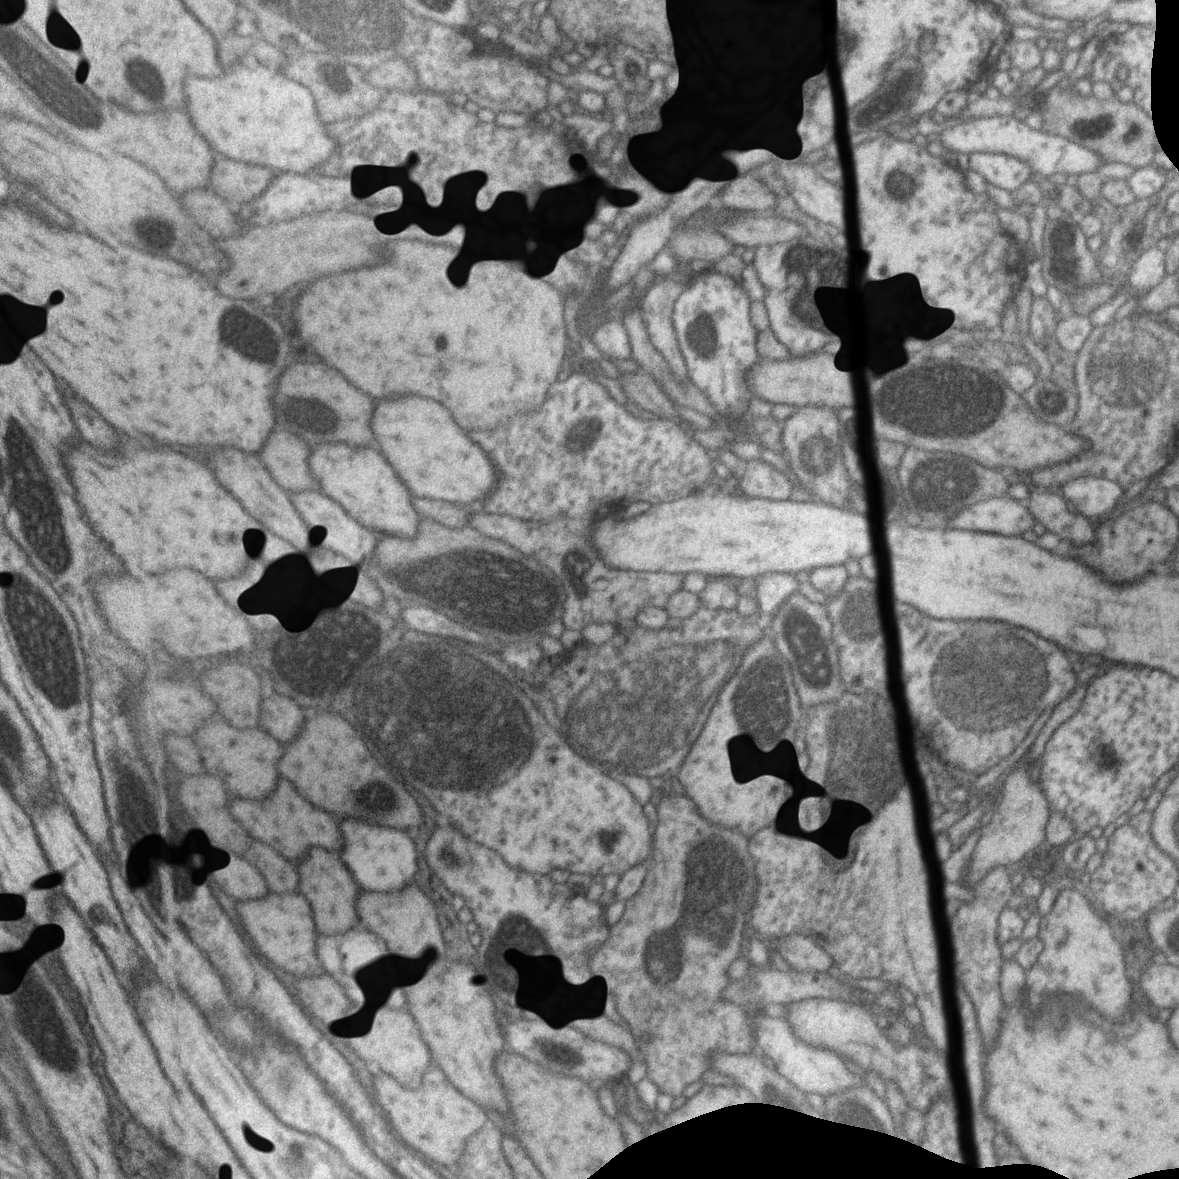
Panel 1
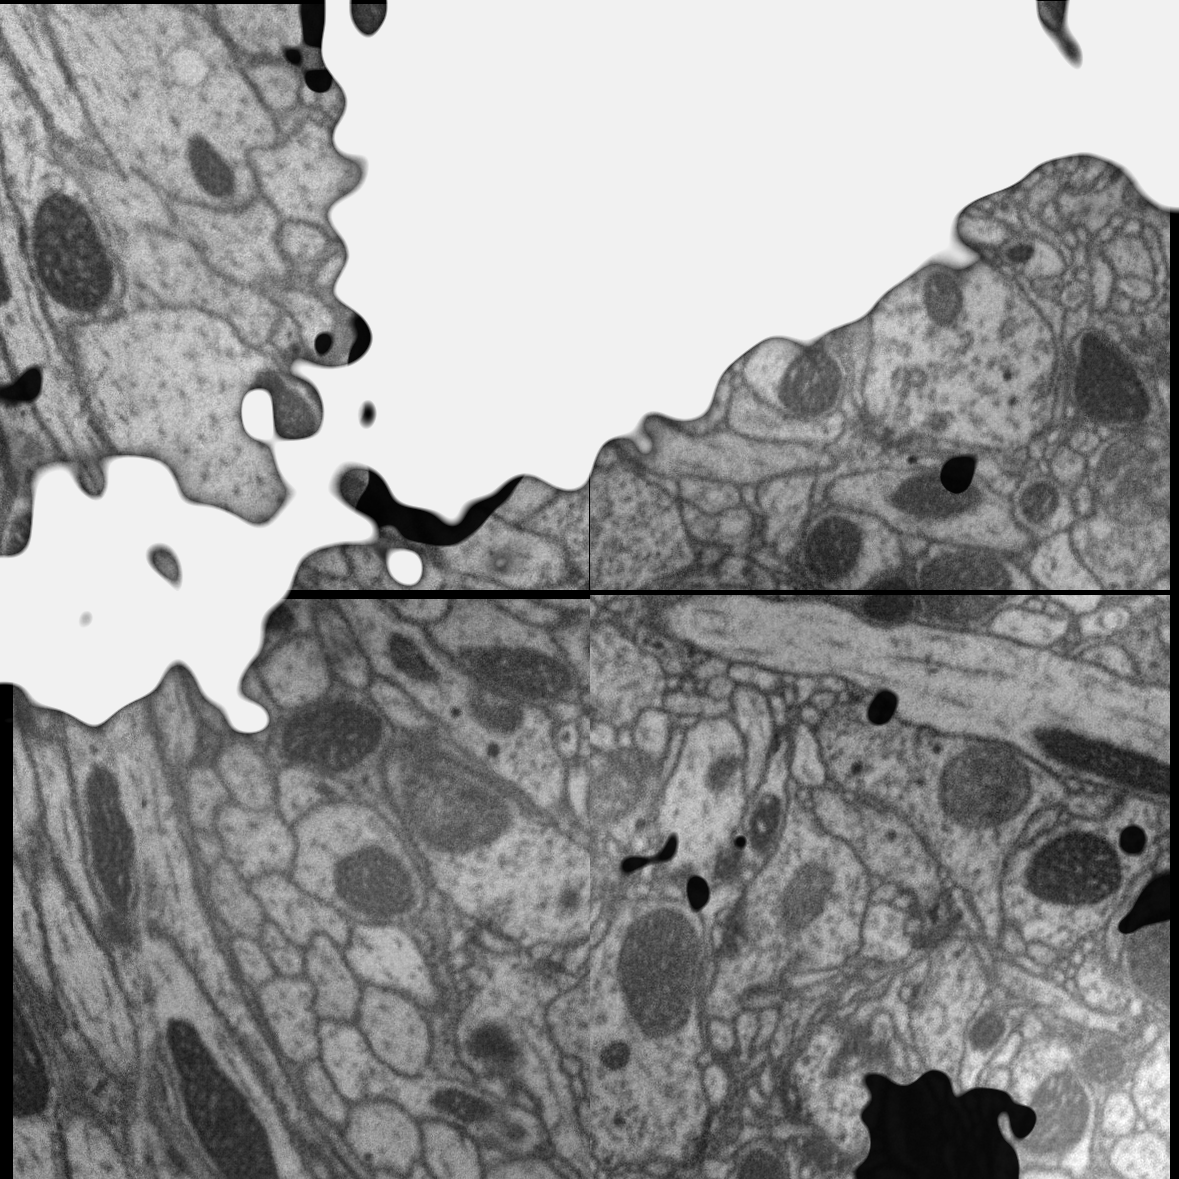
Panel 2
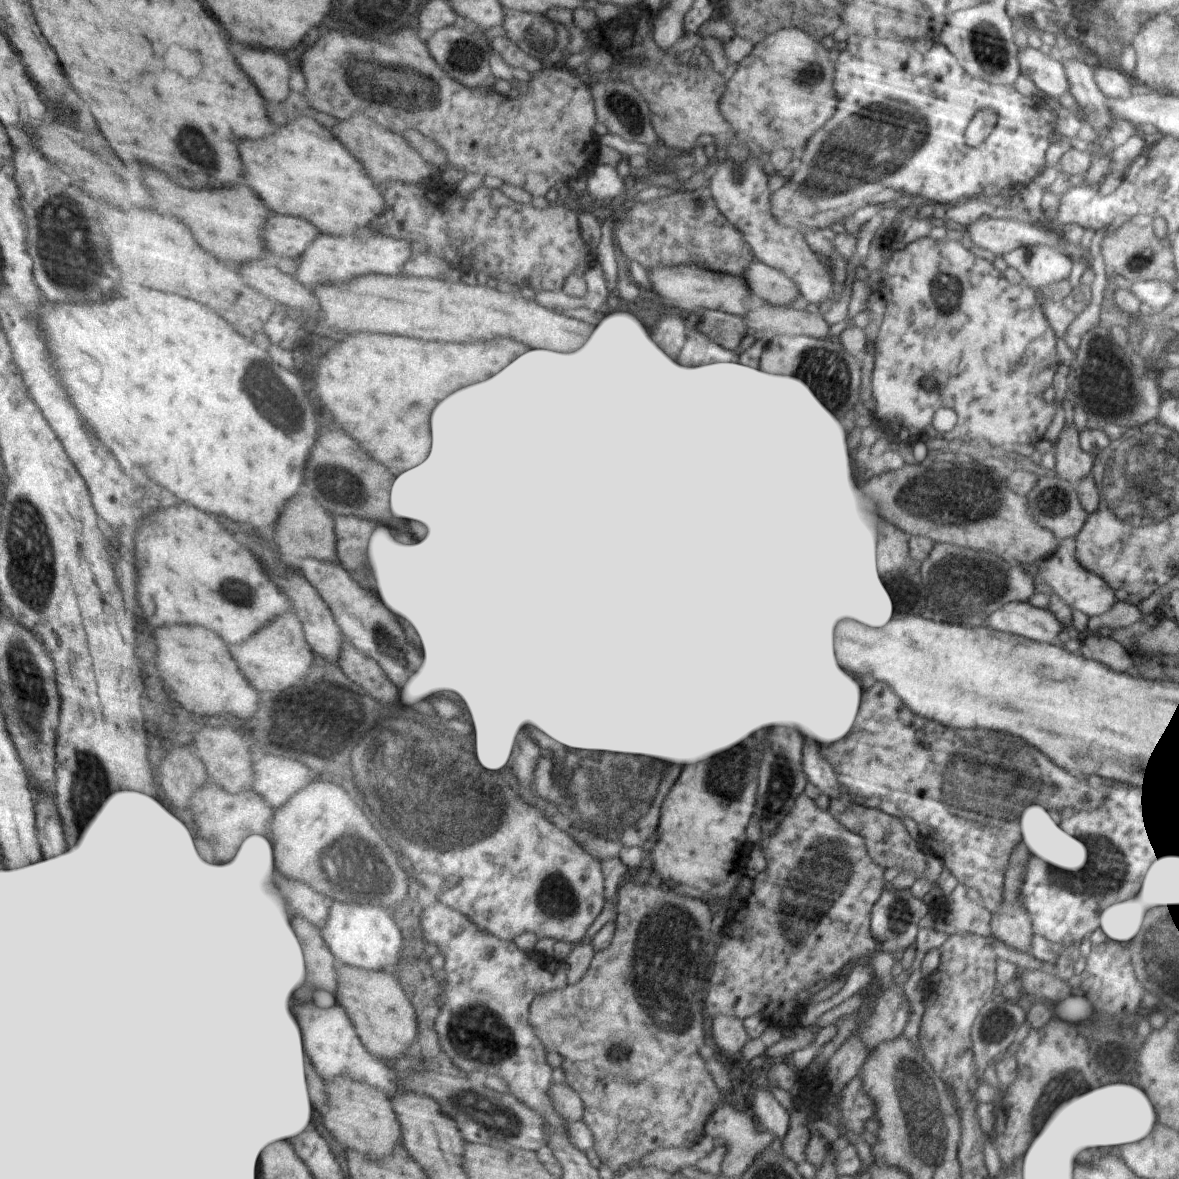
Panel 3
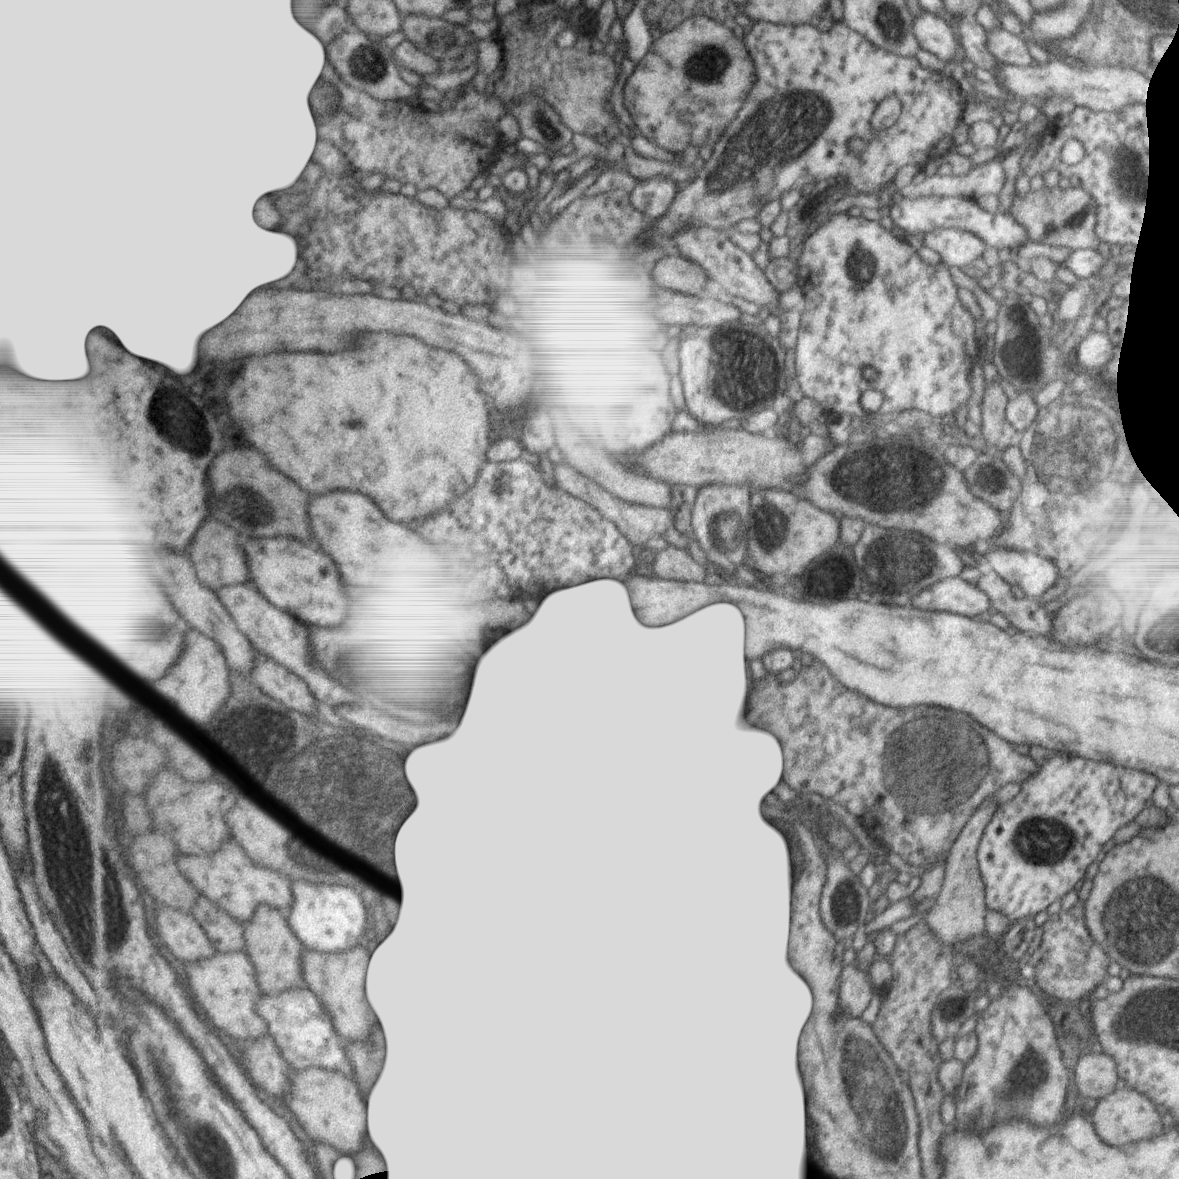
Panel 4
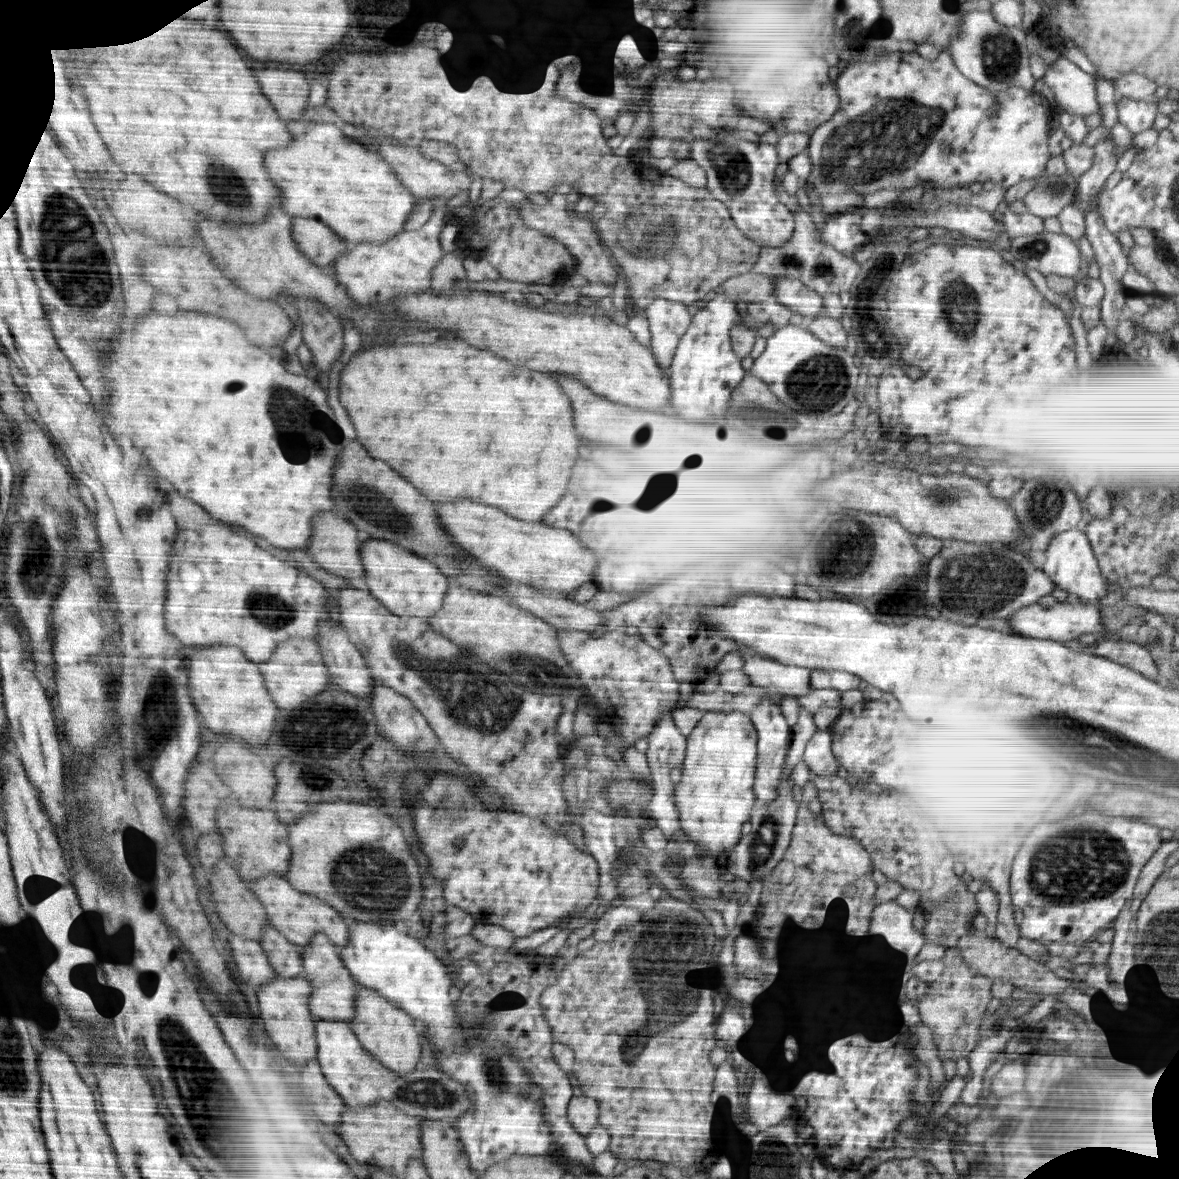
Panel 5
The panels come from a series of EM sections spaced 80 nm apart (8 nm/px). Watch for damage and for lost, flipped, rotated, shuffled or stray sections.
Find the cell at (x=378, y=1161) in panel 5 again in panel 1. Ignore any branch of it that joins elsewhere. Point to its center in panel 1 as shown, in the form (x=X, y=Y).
(x=391, y=1038)

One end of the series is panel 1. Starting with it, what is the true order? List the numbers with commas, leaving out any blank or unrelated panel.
1, 4, 3, 2, 5

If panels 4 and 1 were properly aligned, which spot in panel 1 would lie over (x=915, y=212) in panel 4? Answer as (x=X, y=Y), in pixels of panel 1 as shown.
(x=962, y=134)

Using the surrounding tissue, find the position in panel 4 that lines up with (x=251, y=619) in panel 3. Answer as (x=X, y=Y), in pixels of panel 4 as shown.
(x=176, y=661)

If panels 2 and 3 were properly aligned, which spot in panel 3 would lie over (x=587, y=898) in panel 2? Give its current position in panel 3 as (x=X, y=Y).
(x=575, y=889)

